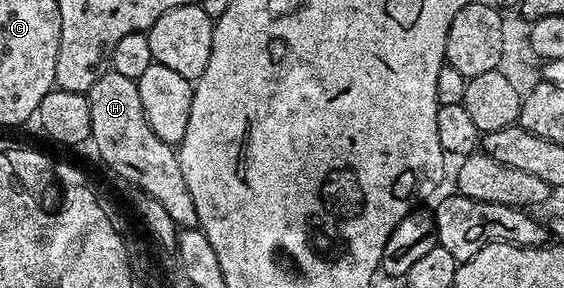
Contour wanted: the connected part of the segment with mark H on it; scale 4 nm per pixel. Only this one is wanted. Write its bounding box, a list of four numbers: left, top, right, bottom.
[88,70,198,229]

